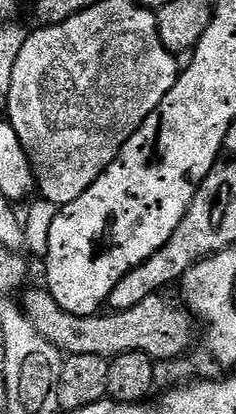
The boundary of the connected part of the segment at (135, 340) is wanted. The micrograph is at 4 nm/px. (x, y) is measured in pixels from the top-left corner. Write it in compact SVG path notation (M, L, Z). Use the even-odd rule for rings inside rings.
M39 286L27 294L24 311L28 319L40 330L42 337L52 342L52 346L56 346L63 354L96 354L113 358L129 352L143 352L155 362L178 360L183 356L184 350L192 348L194 344L196 320L177 299L165 300L164 297L162 294L149 296L144 298L144 302L123 312L111 311L110 316L77 316L64 311L56 302L56 298L52 298L50 291Z

